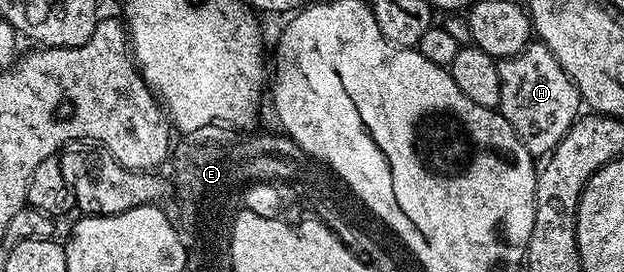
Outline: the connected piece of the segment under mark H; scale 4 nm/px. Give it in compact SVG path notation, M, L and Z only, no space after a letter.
M531 43L522 53L514 57L507 57L498 60L499 67L499 111L507 123L511 123L511 131L515 131L517 141L527 147L527 151L535 159L548 158L553 149L567 135L567 131L572 127L577 118L582 116L583 102L581 93L575 87L575 83L559 67L559 59L551 55L551 51L546 45Z

